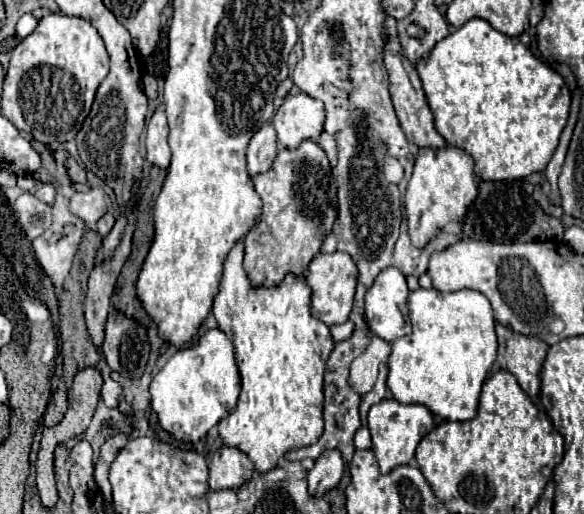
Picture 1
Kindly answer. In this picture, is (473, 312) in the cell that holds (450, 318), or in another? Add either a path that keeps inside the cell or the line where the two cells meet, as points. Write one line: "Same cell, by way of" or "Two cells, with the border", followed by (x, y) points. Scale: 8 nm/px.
Same cell, by way of (464, 312)

